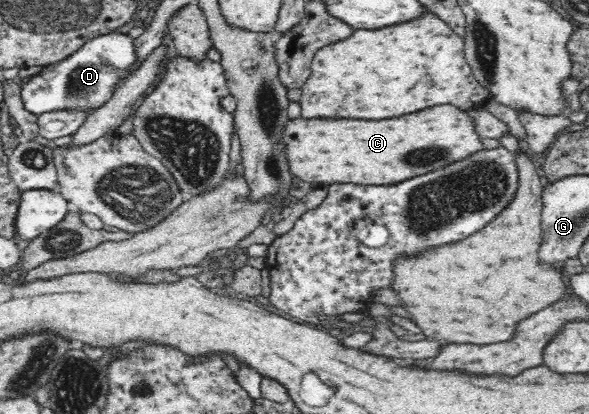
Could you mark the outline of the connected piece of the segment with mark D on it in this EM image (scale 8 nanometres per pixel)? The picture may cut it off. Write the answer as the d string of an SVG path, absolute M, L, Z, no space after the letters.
M109 33L85 42L77 52L63 58L58 65L47 65L38 75L22 86L21 99L25 109L37 116L50 110L75 107L99 108L110 99L119 82L127 78L128 68L134 61L133 39L127 34Z

